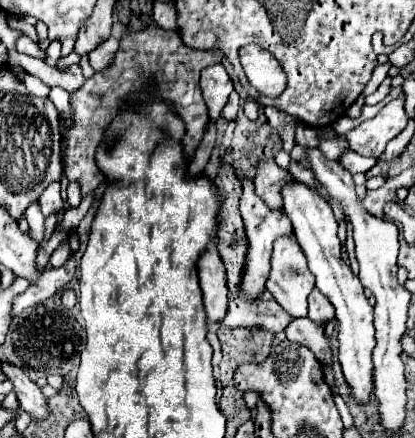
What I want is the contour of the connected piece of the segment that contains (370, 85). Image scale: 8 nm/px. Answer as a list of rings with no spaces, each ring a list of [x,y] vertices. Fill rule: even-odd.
[[[390,62],[378,64],[372,73],[372,77],[366,84],[362,94],[368,96],[375,92],[382,81],[387,77],[389,69],[392,67]]]

